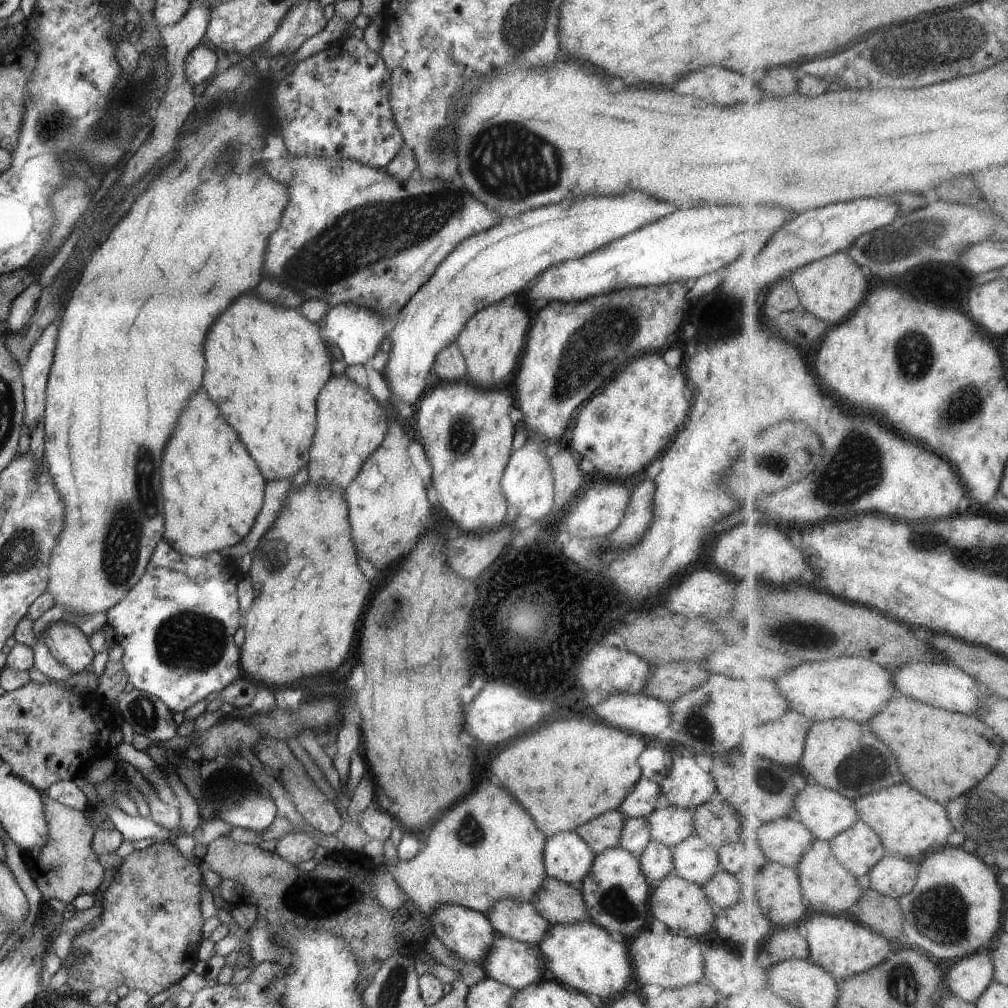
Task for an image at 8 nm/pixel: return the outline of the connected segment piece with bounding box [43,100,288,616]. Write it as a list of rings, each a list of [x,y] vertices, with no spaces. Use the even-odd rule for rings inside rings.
[[[250,100],[250,106],[240,108],[240,118],[236,108],[222,108],[218,114],[207,113],[207,120],[201,121],[195,132],[187,133],[176,140],[175,160],[147,185],[147,190],[131,205],[130,211],[123,220],[110,232],[104,241],[89,256],[78,282],[73,286],[70,300],[57,331],[55,356],[49,371],[47,388],[47,406],[43,415],[43,432],[45,435],[45,466],[50,472],[62,502],[66,504],[64,512],[64,530],[60,532],[58,544],[50,556],[50,574],[47,590],[54,598],[55,606],[63,606],[68,613],[76,616],[92,616],[108,613],[134,586],[142,579],[154,555],[156,546],[163,540],[164,500],[160,494],[160,466],[166,440],[170,440],[182,408],[190,402],[190,396],[202,388],[204,374],[204,340],[210,324],[242,294],[250,292],[262,278],[262,256],[266,250],[268,236],[278,228],[282,210],[286,208],[288,194],[280,182],[268,178],[252,160],[264,144],[260,136],[260,104]]]

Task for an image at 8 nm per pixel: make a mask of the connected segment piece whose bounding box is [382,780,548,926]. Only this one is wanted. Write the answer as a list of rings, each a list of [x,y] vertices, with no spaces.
[[[484,780],[468,798],[456,804],[456,810],[448,810],[448,814],[430,830],[426,842],[428,846],[413,860],[397,859],[396,865],[392,867],[385,860],[382,866],[432,926],[432,916],[440,905],[461,905],[486,915],[499,901],[531,903],[548,878],[543,862],[546,842],[544,834],[536,828],[528,812],[524,812],[524,808],[504,788]]]

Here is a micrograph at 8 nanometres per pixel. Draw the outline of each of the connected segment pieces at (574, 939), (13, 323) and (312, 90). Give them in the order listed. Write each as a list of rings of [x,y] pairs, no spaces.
[[[590,920],[572,925],[551,925],[538,949],[552,979],[583,994],[598,996],[605,1003],[628,993],[634,982],[628,941],[616,942],[602,926]]]
[[[32,281],[10,306],[9,316],[7,317],[7,331],[18,333],[30,323],[35,312],[39,295],[42,288]]]
[[[353,34],[332,42],[328,48],[312,54],[310,58],[306,60],[300,60],[300,62],[293,62],[291,65],[291,71],[286,74],[286,78],[282,78],[282,82],[276,84],[276,88],[269,88],[274,90],[274,114],[276,114],[276,120],[278,120],[278,128],[284,136],[284,142],[286,142],[286,148],[290,150],[292,156],[312,156],[312,157],[326,157],[332,159],[351,159],[357,161],[359,164],[372,166],[373,168],[384,169],[397,155],[398,152],[405,146],[398,126],[394,121],[394,114],[391,110],[390,98],[391,98],[391,73],[387,68],[387,64],[381,58],[379,53],[370,50],[368,44],[360,38],[356,38]]]

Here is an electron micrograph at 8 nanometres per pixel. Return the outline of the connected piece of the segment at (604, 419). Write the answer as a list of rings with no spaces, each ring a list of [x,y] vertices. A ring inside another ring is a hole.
[[[646,354],[630,362],[578,410],[568,442],[583,459],[592,462],[598,478],[625,480],[662,456],[684,424],[688,410],[690,398],[686,396],[684,374],[670,368],[662,356]]]

